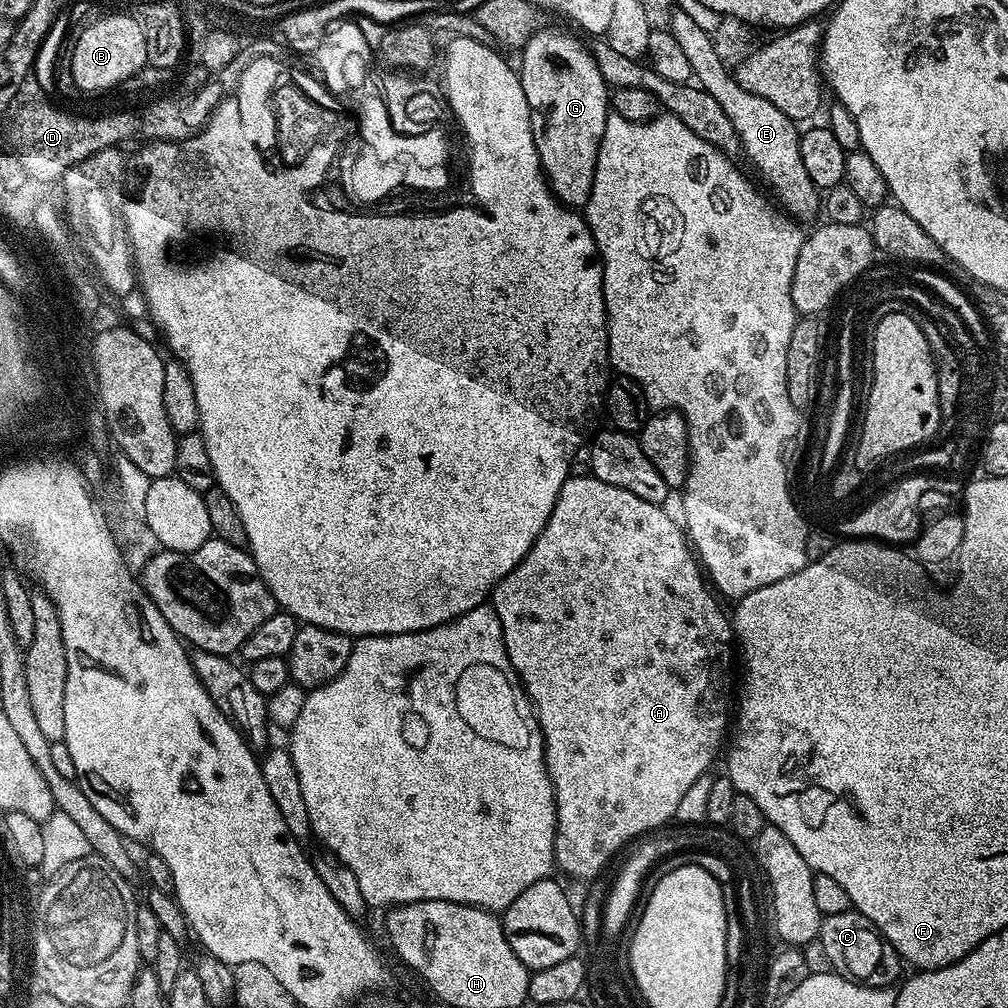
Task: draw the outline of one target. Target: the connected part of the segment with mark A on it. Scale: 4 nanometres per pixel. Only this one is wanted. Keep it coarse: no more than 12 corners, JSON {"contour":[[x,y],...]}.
{"contour":[[569,475],[490,603],[556,868],[663,829],[734,633],[667,507]]}

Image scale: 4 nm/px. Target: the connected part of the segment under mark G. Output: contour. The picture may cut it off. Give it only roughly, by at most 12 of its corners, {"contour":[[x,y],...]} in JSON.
{"contour":[[576,36],[519,53],[548,187],[590,198],[610,85]]}

